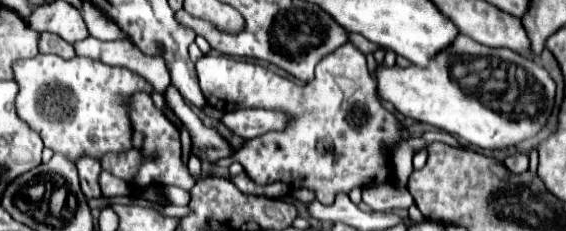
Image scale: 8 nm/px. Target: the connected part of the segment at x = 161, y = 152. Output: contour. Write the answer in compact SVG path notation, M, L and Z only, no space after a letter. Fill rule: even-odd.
M135 93L131 105L131 123L135 131L143 131L145 133L145 143L143 143L143 155L147 157L135 177L137 187L145 187L145 185L177 185L183 189L191 189L197 179L189 173L189 169L181 163L181 141L179 141L179 131L175 129L175 125L163 115L161 109L157 109L153 105L153 99L147 93Z

